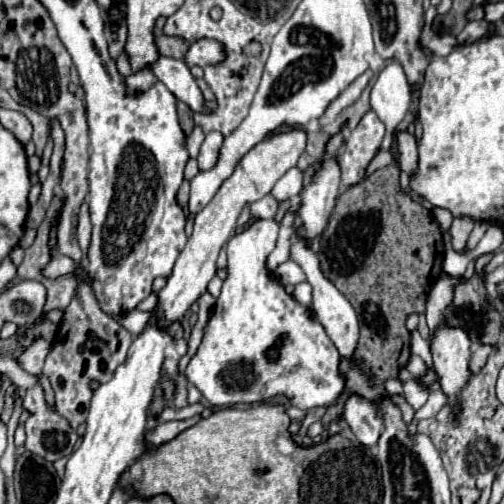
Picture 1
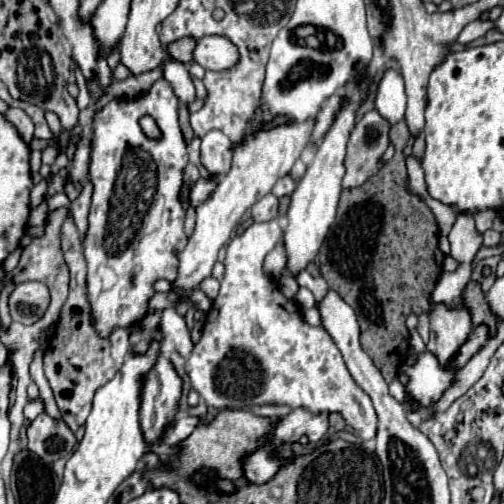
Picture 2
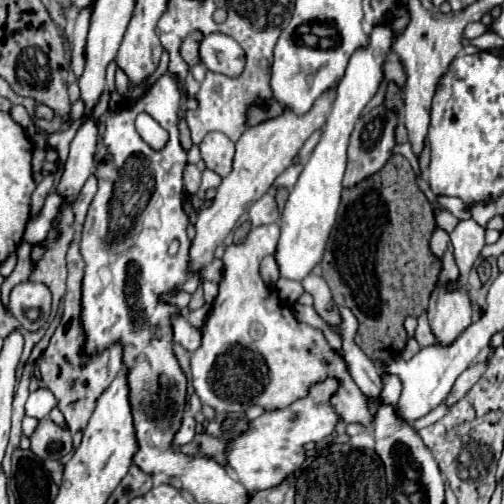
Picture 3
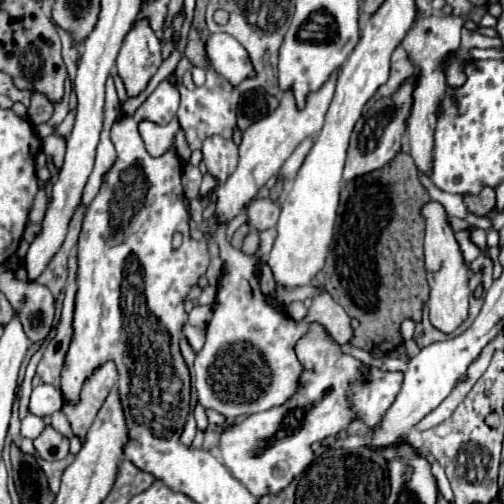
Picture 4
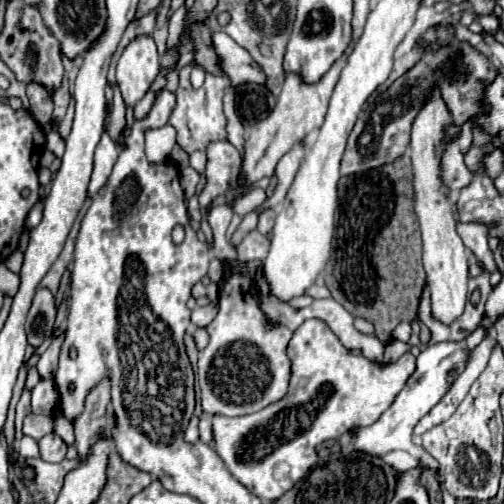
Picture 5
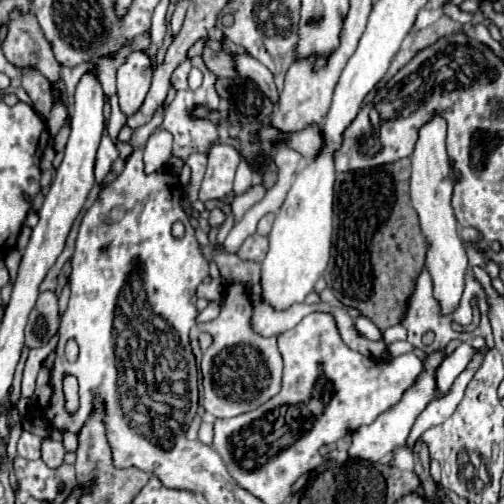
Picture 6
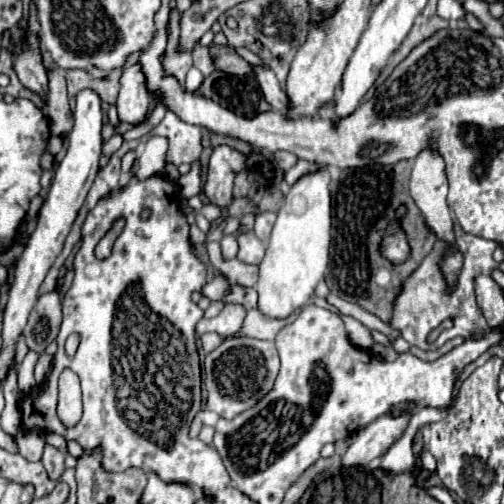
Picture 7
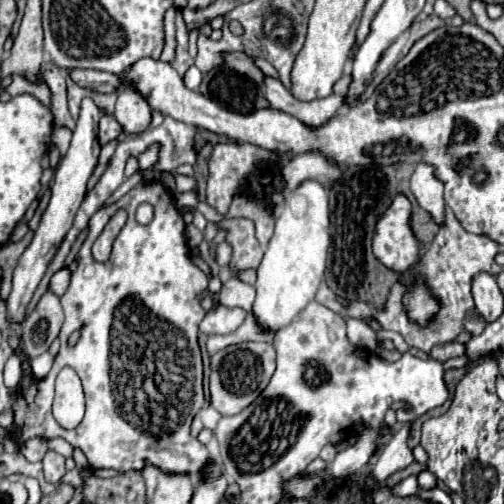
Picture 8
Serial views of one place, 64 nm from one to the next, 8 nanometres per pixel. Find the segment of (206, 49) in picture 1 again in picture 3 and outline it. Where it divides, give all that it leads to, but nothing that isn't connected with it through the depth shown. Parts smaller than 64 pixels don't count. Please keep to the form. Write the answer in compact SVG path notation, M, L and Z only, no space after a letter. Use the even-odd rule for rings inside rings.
M208 34L200 44L200 62L226 76L238 76L244 70L244 50L226 34Z

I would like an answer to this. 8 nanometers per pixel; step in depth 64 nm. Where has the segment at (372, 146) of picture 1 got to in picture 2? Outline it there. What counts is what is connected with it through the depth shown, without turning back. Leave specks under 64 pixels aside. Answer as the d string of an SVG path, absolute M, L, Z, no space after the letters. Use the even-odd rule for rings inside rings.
M376 110L366 112L356 122L346 150L346 178L350 180L350 188L364 184L382 166L380 158L388 146L388 130L388 122Z

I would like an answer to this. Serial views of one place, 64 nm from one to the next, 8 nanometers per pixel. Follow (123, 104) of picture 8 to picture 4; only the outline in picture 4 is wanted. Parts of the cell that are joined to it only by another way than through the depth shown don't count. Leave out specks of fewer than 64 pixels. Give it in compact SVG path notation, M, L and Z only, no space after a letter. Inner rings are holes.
M136 20L124 38L116 60L116 70L126 84L128 96L136 96L148 86L150 78L162 64L160 50L162 42L152 32L150 20Z

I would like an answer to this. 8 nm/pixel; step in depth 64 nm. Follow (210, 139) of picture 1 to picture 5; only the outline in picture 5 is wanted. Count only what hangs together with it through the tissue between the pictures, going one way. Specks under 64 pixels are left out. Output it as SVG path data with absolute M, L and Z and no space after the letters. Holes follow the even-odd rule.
M218 140L208 144L206 148L208 154L208 164L206 164L206 186L200 192L200 204L210 204L212 198L224 194L232 180L238 176L240 170L240 152L228 142L228 140Z

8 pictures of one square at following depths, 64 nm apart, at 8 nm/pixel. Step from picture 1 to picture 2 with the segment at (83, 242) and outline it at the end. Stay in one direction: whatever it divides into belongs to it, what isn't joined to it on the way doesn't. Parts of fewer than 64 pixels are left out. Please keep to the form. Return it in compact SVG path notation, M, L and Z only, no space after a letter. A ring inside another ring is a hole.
M84 184L84 190L82 194L74 200L74 204L70 206L72 208L72 216L74 216L74 222L78 226L78 232L80 232L80 238L84 240L86 232L88 232L88 208L90 208L90 194L92 194L92 184Z

